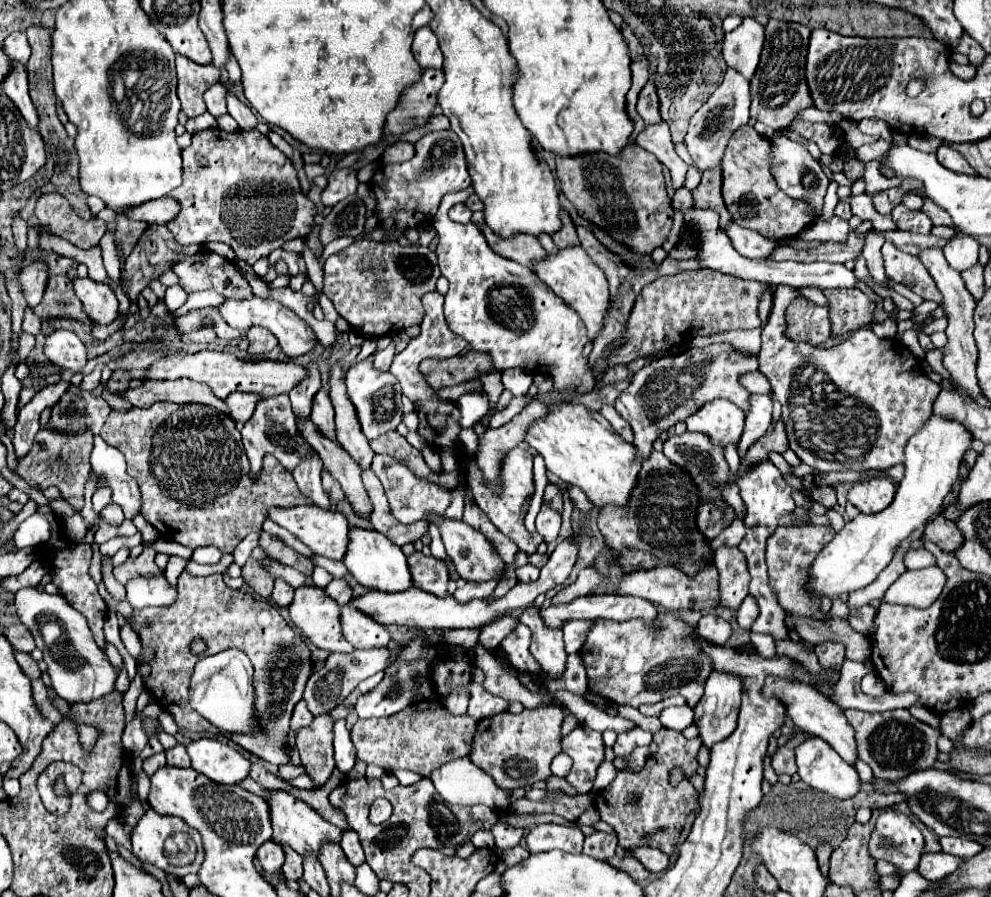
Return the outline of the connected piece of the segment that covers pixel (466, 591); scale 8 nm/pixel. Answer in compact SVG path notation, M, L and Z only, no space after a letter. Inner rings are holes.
M459 577L459 579L457 579L457 591L453 593L453 597L455 597L457 601L483 599L483 597L489 597L495 587L497 587L497 579L473 583L473 581L467 581L467 579L461 579L461 577Z

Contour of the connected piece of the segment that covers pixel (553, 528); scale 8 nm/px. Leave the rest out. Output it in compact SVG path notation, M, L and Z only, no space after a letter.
M541 507L537 519L535 519L535 525L537 525L537 533L543 535L545 543L553 543L559 535L559 527L561 527L561 515L549 507Z

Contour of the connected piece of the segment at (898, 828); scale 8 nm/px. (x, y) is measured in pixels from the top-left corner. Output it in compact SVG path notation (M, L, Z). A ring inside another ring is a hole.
M885 809L881 817L877 819L877 825L871 833L871 841L868 844L869 853L875 859L885 859L893 863L899 873L897 877L903 877L907 871L919 869L919 855L923 849L923 835L921 831L911 823L911 819L903 813L897 813L893 809ZM889 837L893 839L893 849L883 849L881 839Z

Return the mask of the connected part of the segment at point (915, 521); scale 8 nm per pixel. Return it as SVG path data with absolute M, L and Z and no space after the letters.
M929 417L925 427L913 435L905 447L905 477L899 483L893 503L881 513L859 513L845 523L845 527L835 533L809 565L805 591L813 603L823 605L823 599L833 603L845 593L865 589L877 579L877 575L891 563L895 549L903 539L907 539L917 527L923 527L923 523L941 507L959 475L959 465L963 453L969 449L969 439L969 431L959 423L947 421L945 417Z

